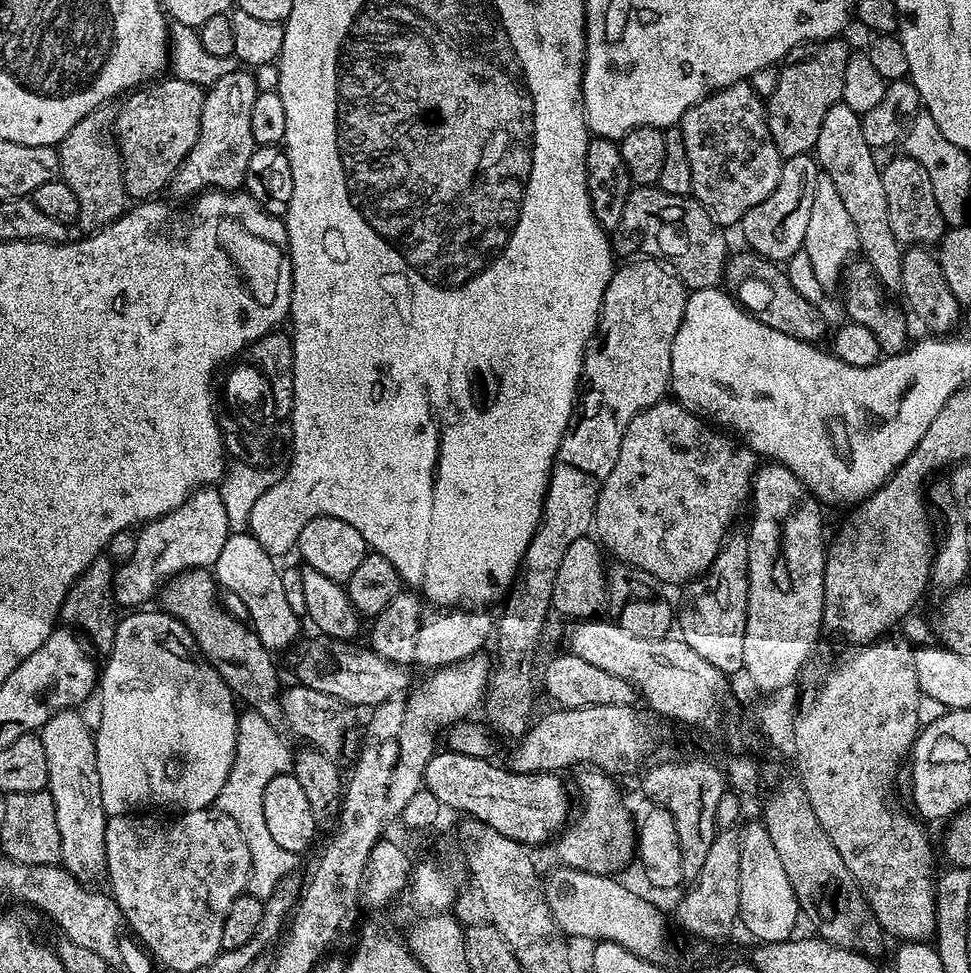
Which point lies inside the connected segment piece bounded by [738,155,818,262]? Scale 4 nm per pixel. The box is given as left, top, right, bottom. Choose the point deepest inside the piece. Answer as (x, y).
(776, 229)

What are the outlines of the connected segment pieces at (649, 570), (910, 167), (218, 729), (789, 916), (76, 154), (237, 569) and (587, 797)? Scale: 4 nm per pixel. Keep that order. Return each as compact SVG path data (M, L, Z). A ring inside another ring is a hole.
M675 399L659 400L654 406L642 410L630 426L626 426L618 462L614 462L614 470L610 470L604 479L596 499L595 535L607 551L609 548L620 559L617 561L646 570L646 574L665 585L683 585L695 580L707 572L729 535L736 515L743 508L745 511L757 467L758 457L751 448L709 426Z
M899 154L880 169L882 186L886 189L886 210L890 214L890 230L894 230L894 238L904 246L936 246L944 237L946 225L944 215L938 206L938 198L934 198L934 186L930 182L930 174L926 174L926 166L906 154Z
M148 610L129 611L128 617L117 623L112 648L106 653L108 661L102 664L98 676L100 725L95 725L94 735L104 815L160 810L156 808L169 808L172 814L203 812L215 805L232 769L237 701L218 670L200 655L182 621L163 610L144 611Z
M763 823L748 824L744 828L744 836L739 837L740 845L740 914L739 923L753 936L753 941L766 944L777 944L783 940L793 939L796 919L801 919L800 903L796 900L794 890L790 886L790 878L786 878L786 870L782 870L782 858L778 858L778 850L774 850L774 842L770 842L770 834Z
M105 106L86 114L86 118L82 118L82 122L78 122L78 126L74 126L74 130L70 130L70 134L66 134L66 138L58 145L59 179L67 182L70 190L74 190L74 195L78 198L78 224L88 234L104 228L107 224L113 224L130 207L130 197L124 189L124 161L120 158L120 149L114 139L114 112L110 109L111 107Z
M249 532L229 533L218 559L212 567L217 583L227 592L238 595L246 605L248 622L258 634L264 648L271 652L289 645L291 647L301 635L299 616L290 609L290 602L283 593L281 569L277 561L269 554Z
M580 770L576 776L576 784L580 787L580 813L555 837L556 856L561 865L583 872L597 872L600 876L620 874L638 852L638 828L632 825L632 816L626 805L620 801L620 792L612 782L613 777L600 770Z

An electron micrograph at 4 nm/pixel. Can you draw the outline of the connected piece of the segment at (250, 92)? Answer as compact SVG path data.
M240 71L244 72L222 73L213 82L212 89L209 87L205 91L198 142L194 142L194 150L186 154L182 166L178 166L172 176L170 192L174 195L195 198L209 190L230 192L243 185L246 166L250 166L250 154L254 154L258 146L254 142L254 133L250 130L250 113L258 85L251 71Z

